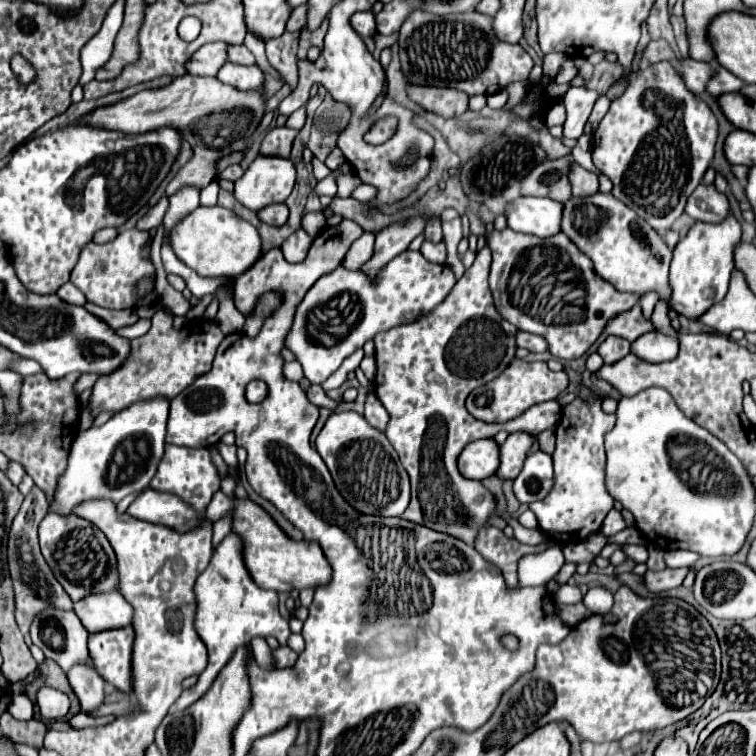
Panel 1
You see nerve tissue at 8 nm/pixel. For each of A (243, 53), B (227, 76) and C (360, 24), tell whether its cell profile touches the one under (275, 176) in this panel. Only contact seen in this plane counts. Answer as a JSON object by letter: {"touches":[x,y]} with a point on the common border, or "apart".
{"A":"apart","B":"apart","C":"apart"}

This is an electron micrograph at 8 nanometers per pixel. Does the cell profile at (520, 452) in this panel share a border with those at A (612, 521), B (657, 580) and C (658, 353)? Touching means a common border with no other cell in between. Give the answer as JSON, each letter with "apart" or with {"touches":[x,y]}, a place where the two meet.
{"A":"apart","B":"apart","C":"apart"}

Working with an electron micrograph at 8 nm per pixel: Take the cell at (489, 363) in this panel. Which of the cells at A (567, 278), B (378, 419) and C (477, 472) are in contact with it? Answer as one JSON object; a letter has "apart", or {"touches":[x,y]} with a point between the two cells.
{"A":{"touches":[492,293]},"B":{"touches":[384,408]},"C":{"touches":[462,451]}}

